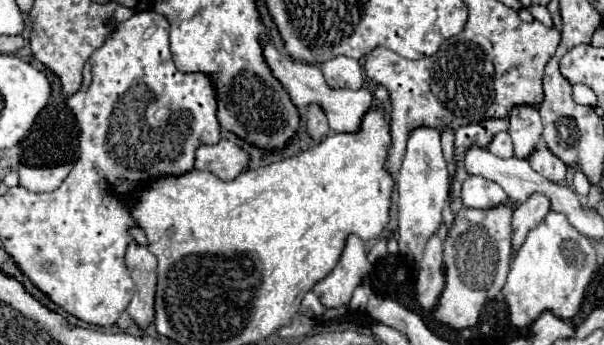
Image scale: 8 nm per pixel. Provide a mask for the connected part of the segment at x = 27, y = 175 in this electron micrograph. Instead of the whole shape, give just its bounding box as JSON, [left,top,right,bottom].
[19,159,77,193]

